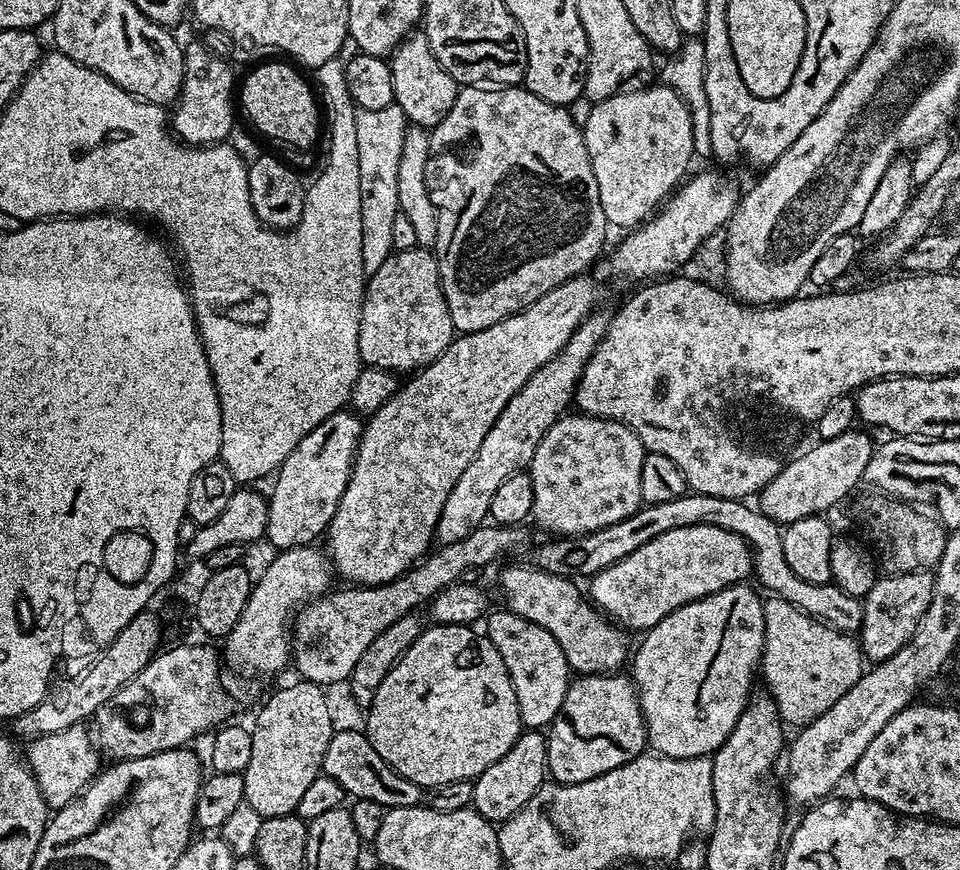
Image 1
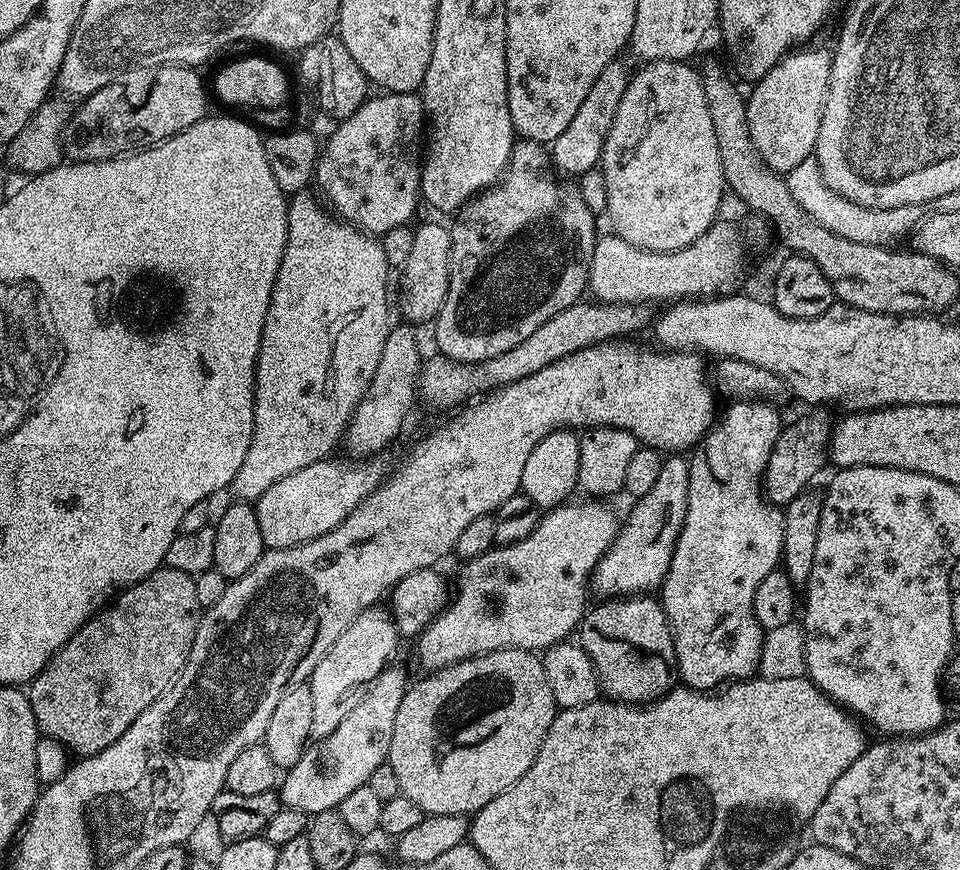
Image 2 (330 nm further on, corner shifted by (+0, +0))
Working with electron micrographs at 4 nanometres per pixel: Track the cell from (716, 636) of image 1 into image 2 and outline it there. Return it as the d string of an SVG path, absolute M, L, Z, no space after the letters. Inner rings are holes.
M759 398L750 400L737 399L709 428L703 440L696 445L688 460L688 505L686 506L686 518L682 522L682 530L678 534L678 542L674 546L674 554L670 558L670 570L664 583L658 592L658 599L664 606L664 612L668 616L668 622L672 630L672 641L676 647L676 666L678 673L685 685L697 690L712 690L725 682L735 682L741 678L748 678L757 671L760 663L760 647L764 641L760 623L754 618L752 603L754 602L754 590L758 590L758 582L766 578L766 574L777 571L782 557L782 538L784 537L784 514L775 504L769 504L762 487L764 467L770 458L770 450L774 450L774 442L780 436L782 419L775 412L771 403Z

